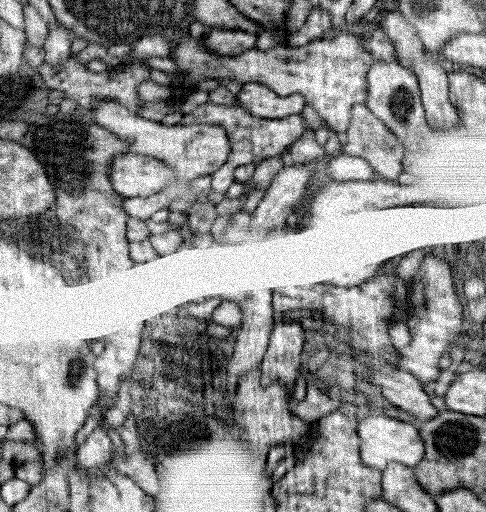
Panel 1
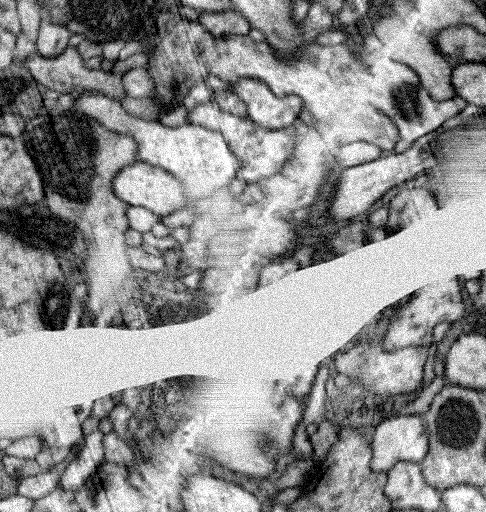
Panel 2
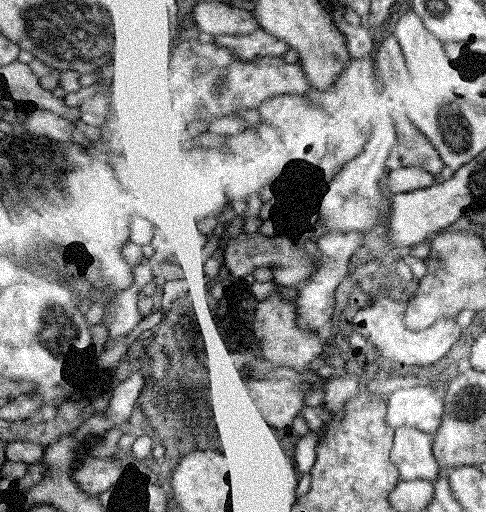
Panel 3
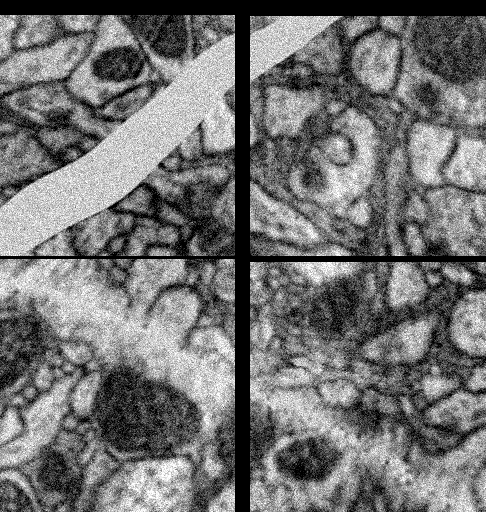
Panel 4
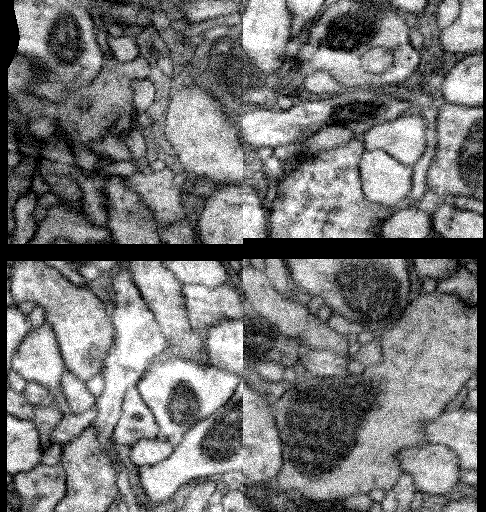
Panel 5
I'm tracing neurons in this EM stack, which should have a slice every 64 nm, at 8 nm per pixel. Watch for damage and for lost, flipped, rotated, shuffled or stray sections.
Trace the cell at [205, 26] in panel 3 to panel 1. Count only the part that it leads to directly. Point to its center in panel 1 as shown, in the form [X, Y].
[212, 9]

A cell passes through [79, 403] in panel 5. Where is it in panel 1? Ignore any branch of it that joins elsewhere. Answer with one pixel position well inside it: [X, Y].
[306, 151]

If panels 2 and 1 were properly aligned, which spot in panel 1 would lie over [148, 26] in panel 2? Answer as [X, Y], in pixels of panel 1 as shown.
[156, 37]

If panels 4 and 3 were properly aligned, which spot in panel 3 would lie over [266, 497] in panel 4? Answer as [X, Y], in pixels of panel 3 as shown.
[5, 283]

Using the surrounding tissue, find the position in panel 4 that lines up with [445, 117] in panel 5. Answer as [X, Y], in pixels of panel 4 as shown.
[408, 91]

